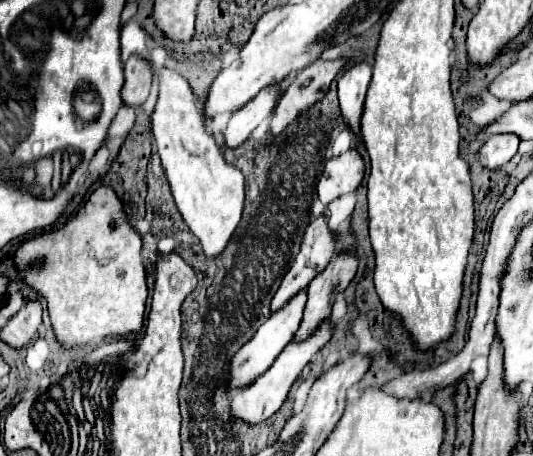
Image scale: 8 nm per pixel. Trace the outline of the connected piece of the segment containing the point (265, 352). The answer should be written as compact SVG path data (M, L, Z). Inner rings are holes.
M307 288L301 290L299 294L295 294L283 308L275 310L275 314L271 314L269 320L259 326L257 334L239 350L239 354L235 354L235 358L231 362L231 376L229 376L231 388L247 386L247 382L253 382L259 374L263 374L271 366L271 362L275 362L275 358L279 356L283 346L287 346L287 342L291 342L295 332L299 330L305 302L307 302Z

